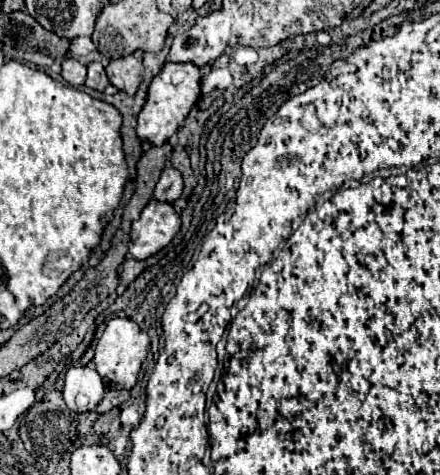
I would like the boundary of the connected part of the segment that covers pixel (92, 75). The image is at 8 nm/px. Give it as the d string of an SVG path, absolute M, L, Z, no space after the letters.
M89 63L87 65L85 85L91 87L91 89L97 89L97 91L105 91L105 87L109 85L109 79L107 79L107 73L105 73L101 63Z

